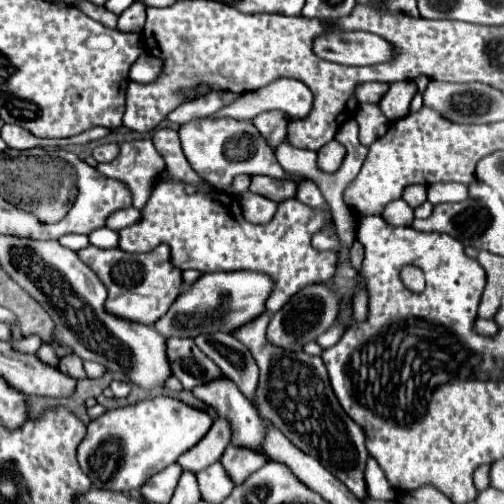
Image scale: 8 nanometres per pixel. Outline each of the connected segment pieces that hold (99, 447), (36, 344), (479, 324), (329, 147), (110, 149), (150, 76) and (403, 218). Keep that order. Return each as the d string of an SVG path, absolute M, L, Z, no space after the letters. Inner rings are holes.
M170 396L148 398L130 406L114 408L90 420L88 434L78 446L78 464L94 488L130 492L144 486L148 478L174 464L180 454L196 446L210 430L212 418L182 400Z
M31 335L24 337L22 340L13 341L13 347L15 350L26 354L35 354L42 344L42 340L37 335Z
M476 320L474 322L474 330L476 330L476 334L480 334L480 336L494 336L496 332L498 332L498 326L496 326L496 322L494 320Z
M330 140L326 146L322 146L318 150L316 164L318 164L318 168L322 172L334 174L338 170L338 166L342 164L342 160L344 160L344 146L340 142L336 142L336 140Z
M102 144L93 150L92 155L96 162L112 162L118 156L118 150L118 144Z
M142 54L130 68L130 80L140 82L140 84L154 82L156 76L160 74L160 68L162 68L160 58L154 58L150 54Z
M394 200L384 208L384 220L392 226L410 226L412 222L412 208L404 200Z

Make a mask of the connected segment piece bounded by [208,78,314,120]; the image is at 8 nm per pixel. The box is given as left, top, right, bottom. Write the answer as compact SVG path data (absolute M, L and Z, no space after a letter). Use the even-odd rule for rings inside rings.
M278 78L256 92L246 92L236 102L210 114L208 118L252 120L254 116L270 110L282 110L290 118L302 118L312 108L312 100L314 98L304 82L294 78Z

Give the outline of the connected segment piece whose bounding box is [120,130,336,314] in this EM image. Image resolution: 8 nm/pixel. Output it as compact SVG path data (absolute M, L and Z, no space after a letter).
M156 130L154 132L154 146L156 150L162 154L164 162L166 162L166 174L172 180L164 180L160 178L158 184L154 186L154 192L148 200L148 204L142 210L142 220L138 224L132 224L124 230L120 230L120 248L126 252L148 252L154 250L160 244L168 244L172 248L172 262L174 266L182 268L182 270L200 270L200 272L228 272L228 270L260 270L268 276L272 276L272 280L276 282L276 290L274 294L270 294L268 298L268 312L274 314L276 310L280 310L294 294L298 294L302 288L310 286L310 284L322 284L328 282L334 276L334 264L336 264L336 256L332 252L324 254L316 248L312 248L310 238L314 234L314 230L318 232L324 226L326 214L322 210L314 210L310 206L304 206L300 200L292 200L292 202L282 202L278 206L276 216L262 226L254 226L250 222L244 220L238 200L232 196L226 196L222 192L196 192L196 194L186 194L184 192L184 184L194 184L200 182L200 176L192 170L190 162L186 160L178 134L174 130Z

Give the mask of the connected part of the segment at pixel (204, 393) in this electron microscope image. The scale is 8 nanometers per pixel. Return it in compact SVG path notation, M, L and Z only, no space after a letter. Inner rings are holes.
M220 376L196 386L192 392L232 422L234 446L252 446L254 450L262 450L262 420L258 418L256 408L240 394L240 390L236 390L236 384L230 378Z

